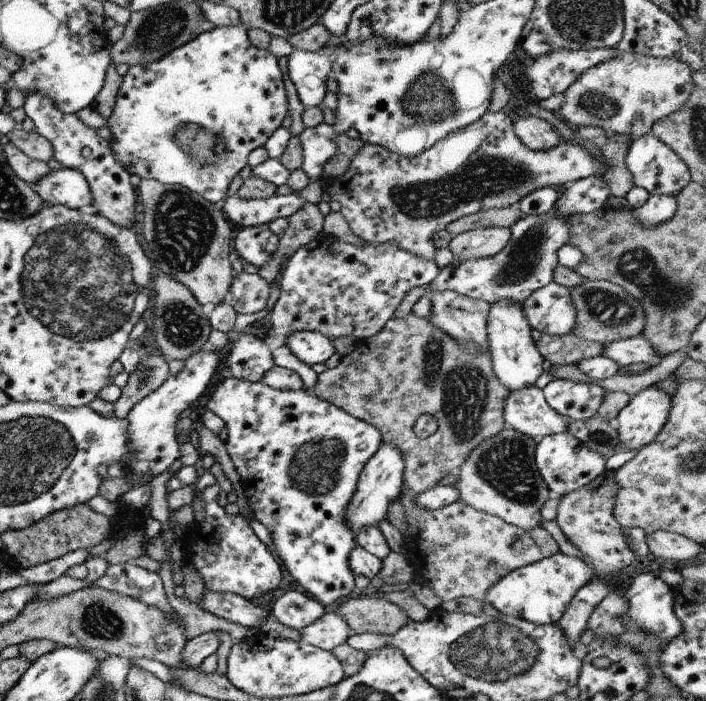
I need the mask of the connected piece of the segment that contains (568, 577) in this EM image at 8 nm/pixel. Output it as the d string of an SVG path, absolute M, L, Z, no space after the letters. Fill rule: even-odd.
M553 554L517 568L499 578L493 586L487 588L482 602L488 603L497 612L517 617L536 625L553 624L563 616L567 604L581 586L593 578L593 568L577 557Z

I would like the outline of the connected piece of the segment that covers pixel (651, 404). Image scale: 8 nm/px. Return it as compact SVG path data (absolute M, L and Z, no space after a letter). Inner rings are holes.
M652 384L630 397L614 419L618 448L638 451L653 442L667 420L671 399Z

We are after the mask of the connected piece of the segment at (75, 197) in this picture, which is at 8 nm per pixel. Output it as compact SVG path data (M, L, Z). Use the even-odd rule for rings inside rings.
M51 170L30 187L47 204L77 209L79 206L91 206L93 202L85 178L76 170Z

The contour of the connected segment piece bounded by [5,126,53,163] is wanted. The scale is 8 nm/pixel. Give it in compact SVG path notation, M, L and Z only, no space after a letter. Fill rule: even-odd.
M16 126L9 130L5 137L15 148L18 148L27 158L39 160L44 163L52 159L53 149L50 142L39 136L35 131L25 132Z

